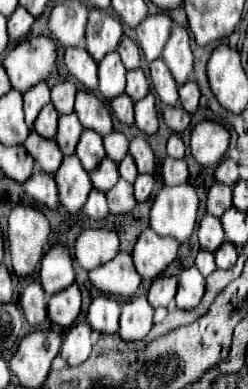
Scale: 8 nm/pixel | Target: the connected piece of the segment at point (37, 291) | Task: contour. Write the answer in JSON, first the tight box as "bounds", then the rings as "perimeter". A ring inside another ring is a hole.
{"bounds":[21,281,47,327],"perimeter":[[[31,281],[23,295],[21,295],[21,307],[25,313],[25,319],[31,327],[39,327],[41,323],[47,321],[47,293],[43,291],[39,281]]]}

